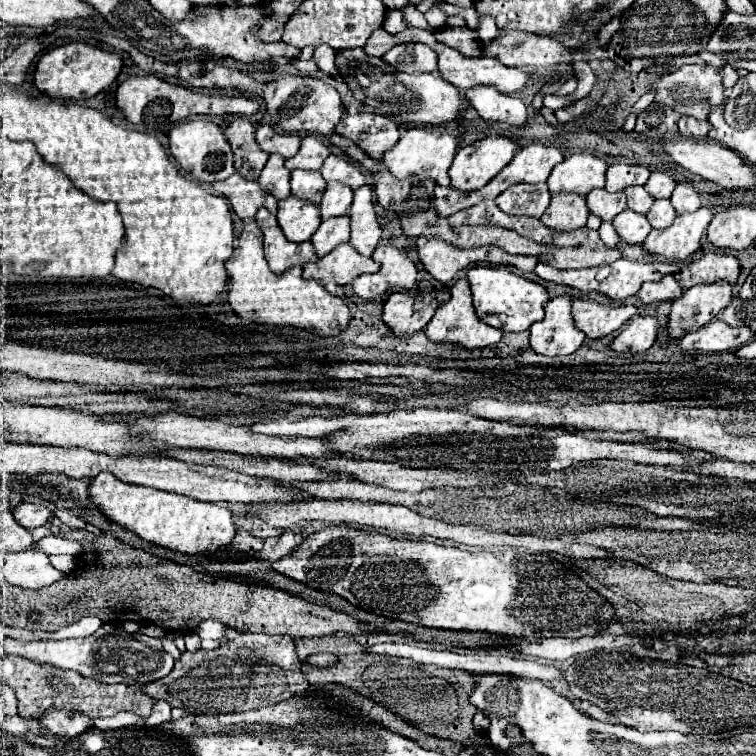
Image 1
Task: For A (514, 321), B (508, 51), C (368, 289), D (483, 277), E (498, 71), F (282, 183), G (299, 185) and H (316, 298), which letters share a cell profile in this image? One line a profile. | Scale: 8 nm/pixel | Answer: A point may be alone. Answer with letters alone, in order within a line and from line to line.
A D
B
C
E
F
G
H

